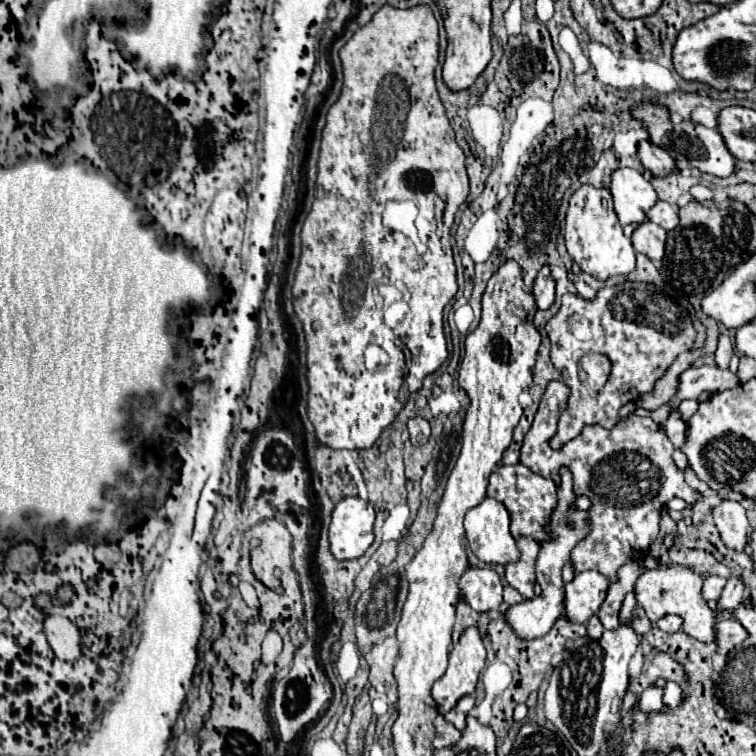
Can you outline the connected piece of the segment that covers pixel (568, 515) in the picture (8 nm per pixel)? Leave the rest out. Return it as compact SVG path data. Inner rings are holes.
M560 467L560 485L558 485L558 505L554 509L554 513L550 515L550 521L548 525L544 527L546 531L546 539L540 543L540 553L538 553L538 561L536 561L536 577L538 577L538 583L542 587L542 593L540 597L536 599L526 599L518 605L512 605L508 611L506 611L506 617L510 621L510 625L514 627L514 631L520 635L520 637L526 637L526 639L536 639L536 637L542 637L546 635L554 621L564 615L564 581L562 581L562 567L564 563L570 559L570 551L572 547L576 545L576 537L578 539L584 539L588 533L590 533L590 517L588 517L588 511L578 511L574 509L574 501L576 501L576 493L572 489L572 473L568 467ZM564 521L572 521L574 527L568 529L564 527Z

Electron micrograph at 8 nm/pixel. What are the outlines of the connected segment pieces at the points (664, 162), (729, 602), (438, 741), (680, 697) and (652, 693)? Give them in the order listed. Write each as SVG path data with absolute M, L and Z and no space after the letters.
M640 141L638 145L638 157L642 165L652 173L652 175L668 175L674 169L674 159L658 145L652 141Z
M740 577L728 579L728 585L724 587L722 597L720 597L720 601L718 601L720 607L724 609L724 613L716 613L716 619L718 619L718 621L732 617L734 605L738 605L738 601L744 599L744 589L746 589L746 585L744 585L744 581L742 581Z
M438 715L436 721L434 721L434 725L436 725L436 739L434 739L432 745L434 745L436 749L452 747L454 743L460 741L462 733L460 733L452 723L448 723L448 721L444 719L444 715Z
M668 681L666 687L664 687L664 703L666 703L668 707L676 709L676 707L682 705L682 701L684 701L684 691L682 691L682 687L680 687L678 683L674 683L674 681Z
M658 687L644 689L644 693L640 695L640 709L644 713L652 713L652 711L660 711L662 707L664 707L664 703L662 703L662 689L658 689Z

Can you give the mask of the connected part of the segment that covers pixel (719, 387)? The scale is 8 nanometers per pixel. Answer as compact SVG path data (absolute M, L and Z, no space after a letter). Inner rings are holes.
M718 365L690 367L688 371L682 373L676 399L670 401L670 407L676 407L678 401L682 401L682 399L696 399L702 391L720 393L720 391L732 389L738 383L740 381L738 381L736 373L732 373L730 369L720 369Z

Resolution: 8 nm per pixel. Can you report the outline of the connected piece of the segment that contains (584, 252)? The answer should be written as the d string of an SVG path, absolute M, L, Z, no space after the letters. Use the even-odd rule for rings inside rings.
M582 185L570 197L570 205L566 211L566 227L564 227L566 249L574 263L582 269L582 273L592 275L594 279L606 281L614 275L628 275L636 267L632 241L624 237L622 225L614 213L612 193L606 187Z

